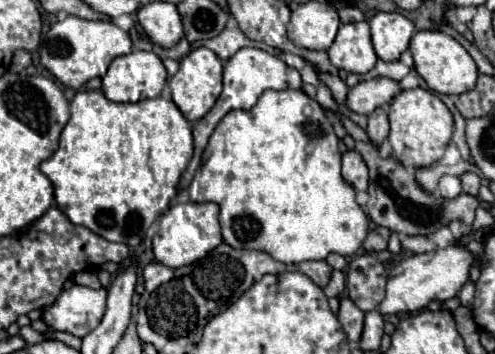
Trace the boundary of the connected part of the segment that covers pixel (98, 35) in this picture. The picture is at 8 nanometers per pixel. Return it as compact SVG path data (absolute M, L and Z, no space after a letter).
M66 16L64 20L58 20L48 30L48 34L40 46L40 58L42 58L40 62L64 86L80 88L92 78L102 78L106 74L106 68L110 66L110 62L120 54L128 54L130 48L132 48L132 40L130 40L128 32L120 30L114 22L82 20L78 16Z

